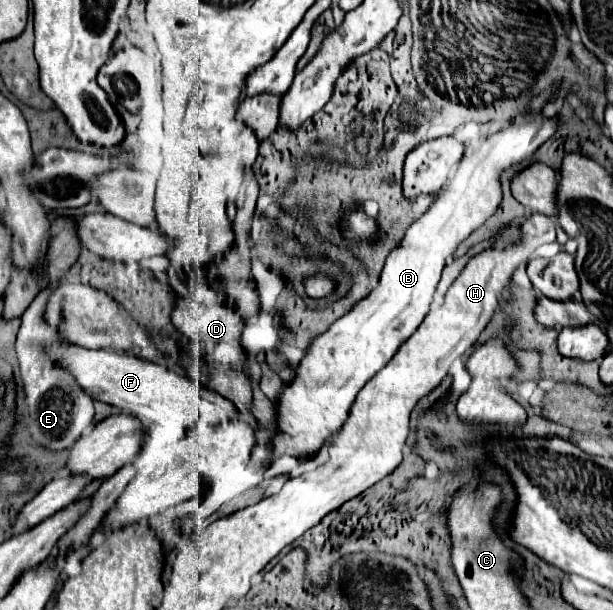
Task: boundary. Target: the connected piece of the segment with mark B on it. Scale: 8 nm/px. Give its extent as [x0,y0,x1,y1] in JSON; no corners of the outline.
[270,87,558,463]

